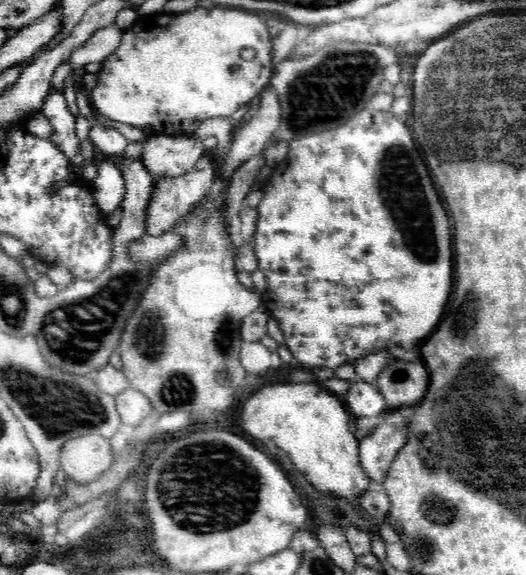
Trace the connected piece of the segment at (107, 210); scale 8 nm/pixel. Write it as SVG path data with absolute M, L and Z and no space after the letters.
M101 157L91 185L98 209L106 217L118 209L122 204L122 198L126 197L126 183L121 180L118 167L110 158Z

